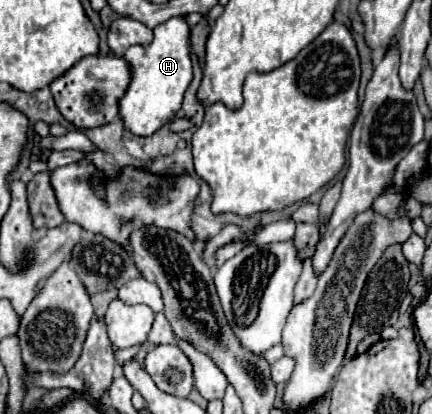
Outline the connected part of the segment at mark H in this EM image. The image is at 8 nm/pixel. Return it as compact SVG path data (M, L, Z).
M172 17L154 27L154 41L150 45L134 45L124 53L132 69L132 81L118 101L118 113L124 129L136 137L150 137L154 131L174 119L182 107L182 97L192 81L190 61L190 27L184 17Z

